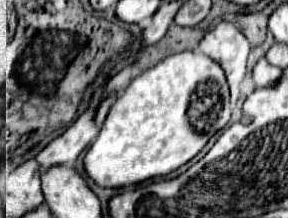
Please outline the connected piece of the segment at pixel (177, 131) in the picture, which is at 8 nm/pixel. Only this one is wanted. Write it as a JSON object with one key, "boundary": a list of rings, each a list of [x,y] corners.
{"boundary":[[[196,51],[174,53],[138,75],[116,99],[98,139],[88,149],[84,157],[88,175],[102,187],[124,187],[156,175],[166,175],[190,161],[220,129],[214,125],[212,133],[198,133],[186,113],[196,85],[208,79],[226,81],[222,67]]]}

